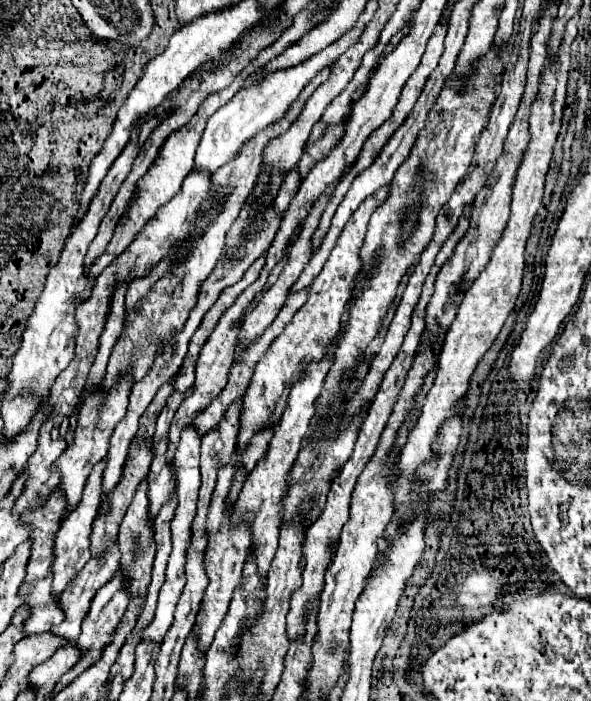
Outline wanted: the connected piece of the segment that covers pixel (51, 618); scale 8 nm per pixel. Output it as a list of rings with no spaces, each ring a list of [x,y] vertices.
[[[52,573],[34,583],[22,585],[20,591],[30,605],[30,617],[26,621],[26,635],[36,635],[50,631],[64,621],[64,611],[60,609],[58,597],[52,597]]]

